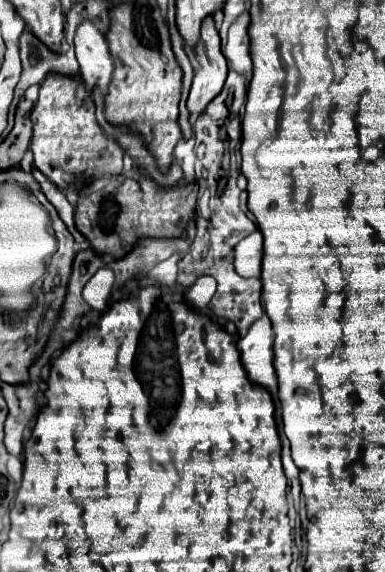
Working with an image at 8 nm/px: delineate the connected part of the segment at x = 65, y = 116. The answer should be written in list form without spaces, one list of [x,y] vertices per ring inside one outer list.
[[[60,73],[46,75],[40,87],[40,97],[30,113],[34,125],[30,149],[34,153],[34,165],[62,189],[74,183],[82,187],[88,183],[88,179],[98,175],[122,173],[124,151],[116,139],[102,131],[94,111],[94,99],[82,79]]]

